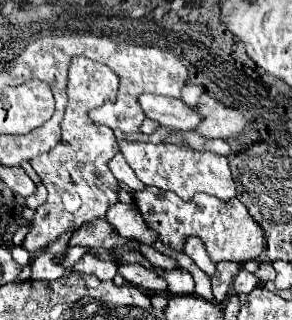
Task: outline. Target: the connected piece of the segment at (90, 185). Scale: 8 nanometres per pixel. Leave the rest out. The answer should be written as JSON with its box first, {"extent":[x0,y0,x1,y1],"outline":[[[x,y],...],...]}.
{"extent":[21,57,119,255],"outline":[[[73,57],[73,63],[69,65],[69,75],[67,75],[67,109],[65,109],[65,117],[61,121],[61,141],[51,151],[41,153],[39,157],[31,159],[31,165],[37,171],[37,175],[41,177],[43,185],[47,187],[49,195],[47,195],[47,203],[41,205],[35,211],[35,217],[31,221],[31,227],[29,227],[29,233],[23,239],[21,247],[27,249],[29,253],[35,255],[35,253],[43,251],[51,241],[55,241],[65,231],[77,231],[81,225],[85,225],[85,223],[89,223],[89,221],[93,221],[97,217],[105,217],[107,207],[117,201],[119,183],[113,177],[113,173],[109,171],[107,163],[117,155],[119,143],[115,141],[113,131],[109,127],[95,125],[89,119],[89,111],[91,109],[103,105],[105,101],[113,101],[117,97],[117,87],[119,87],[117,75],[109,67],[99,65],[99,63],[95,63],[91,59],[85,59],[85,57]]]}

